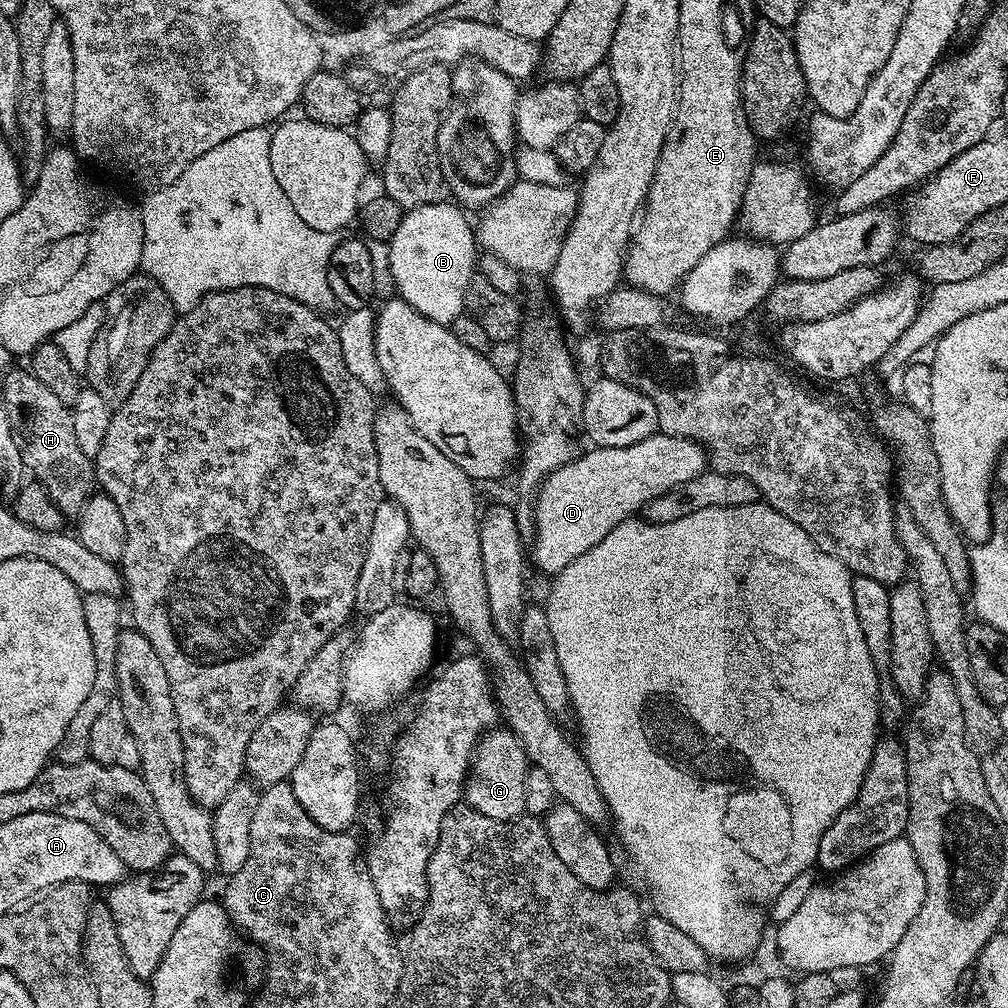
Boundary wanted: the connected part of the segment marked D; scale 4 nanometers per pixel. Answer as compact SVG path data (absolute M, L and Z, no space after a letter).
M657 434L642 442L634 442L634 446L618 446L617 448L598 448L595 446L581 451L576 460L570 461L545 476L538 486L534 501L534 535L531 537L532 560L544 572L555 574L566 570L578 554L586 554L590 546L598 546L614 526L623 520L635 517L658 494L666 494L674 486L682 486L699 472L705 471L706 453L694 440L684 440L681 436Z

